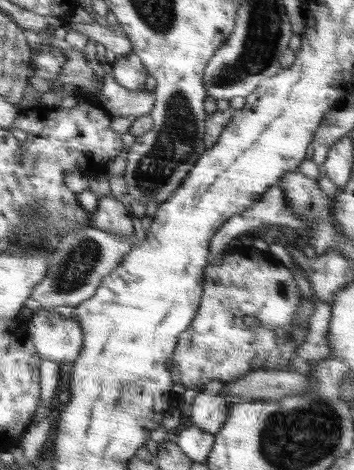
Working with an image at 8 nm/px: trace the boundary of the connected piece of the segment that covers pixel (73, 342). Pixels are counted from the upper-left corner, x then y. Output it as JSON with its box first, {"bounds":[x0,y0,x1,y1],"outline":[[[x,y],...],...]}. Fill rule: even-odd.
{"bounds":[27,309,84,363],"outline":[[[44,309],[33,312],[27,323],[32,343],[38,349],[40,362],[73,363],[84,346],[84,331],[80,321],[59,315],[50,315]]]}

